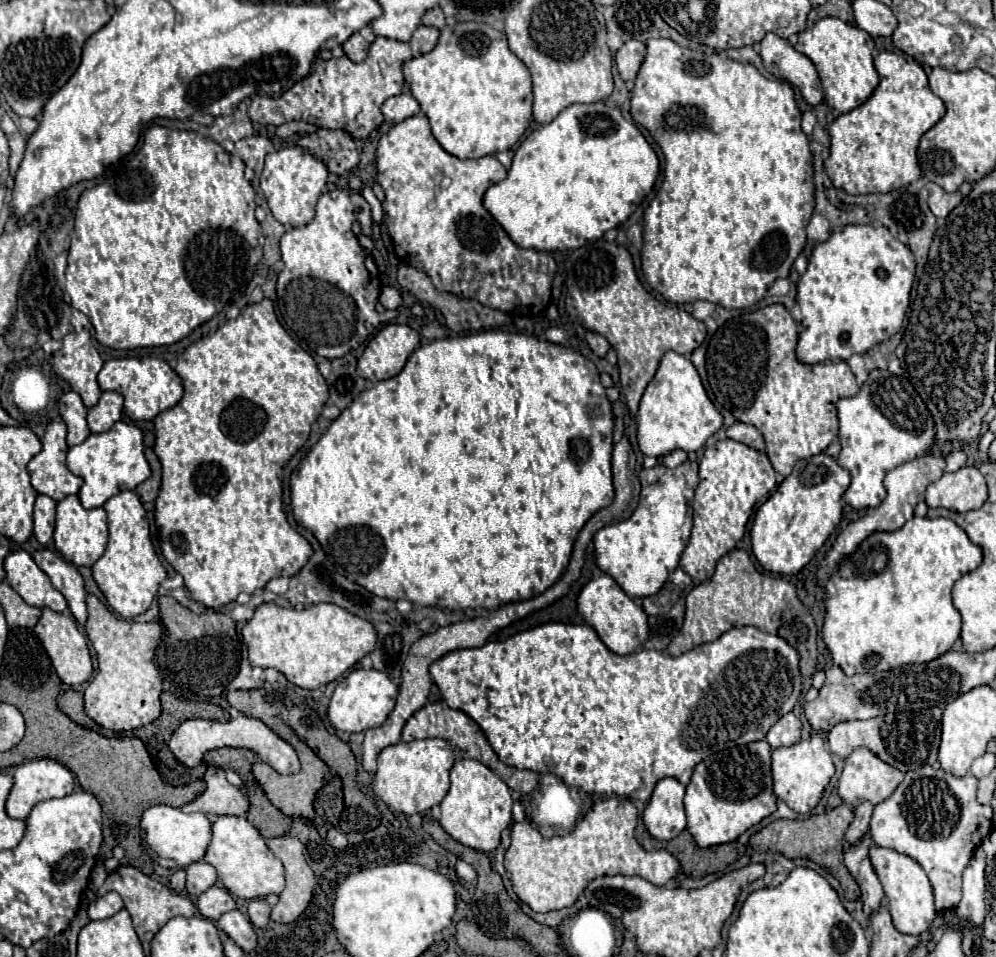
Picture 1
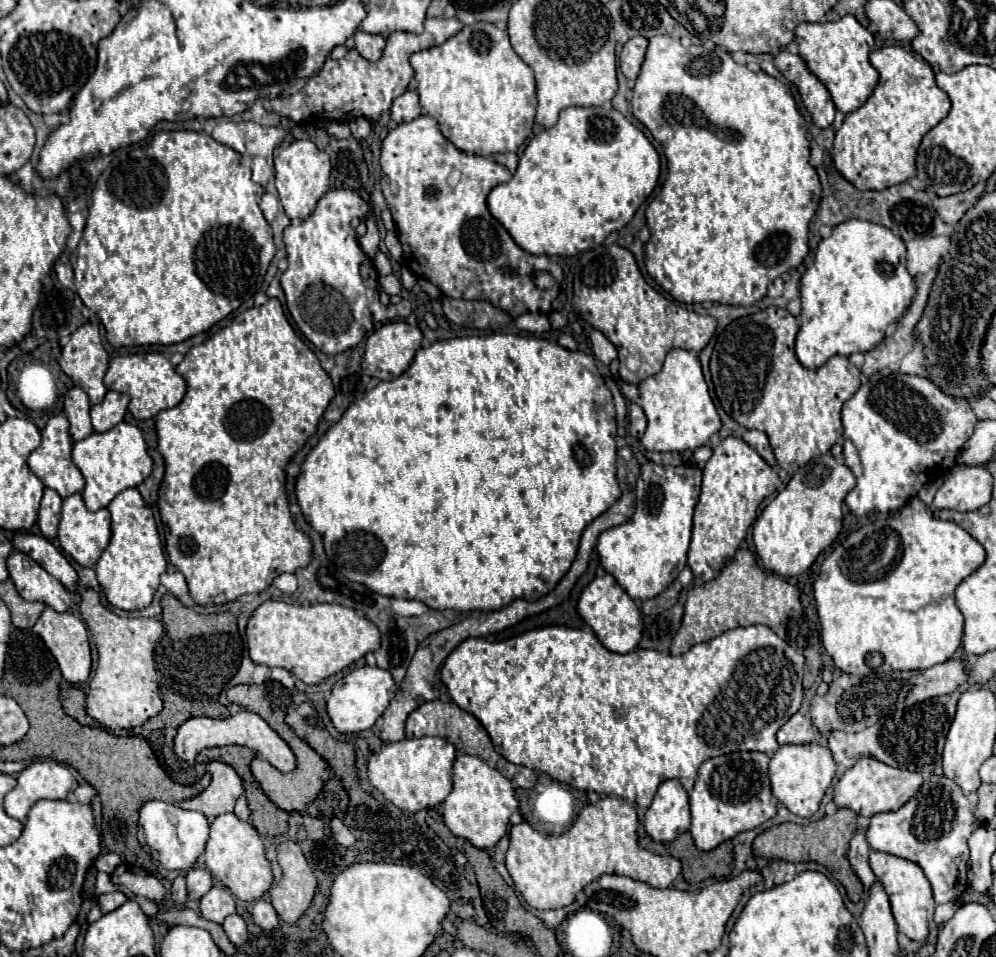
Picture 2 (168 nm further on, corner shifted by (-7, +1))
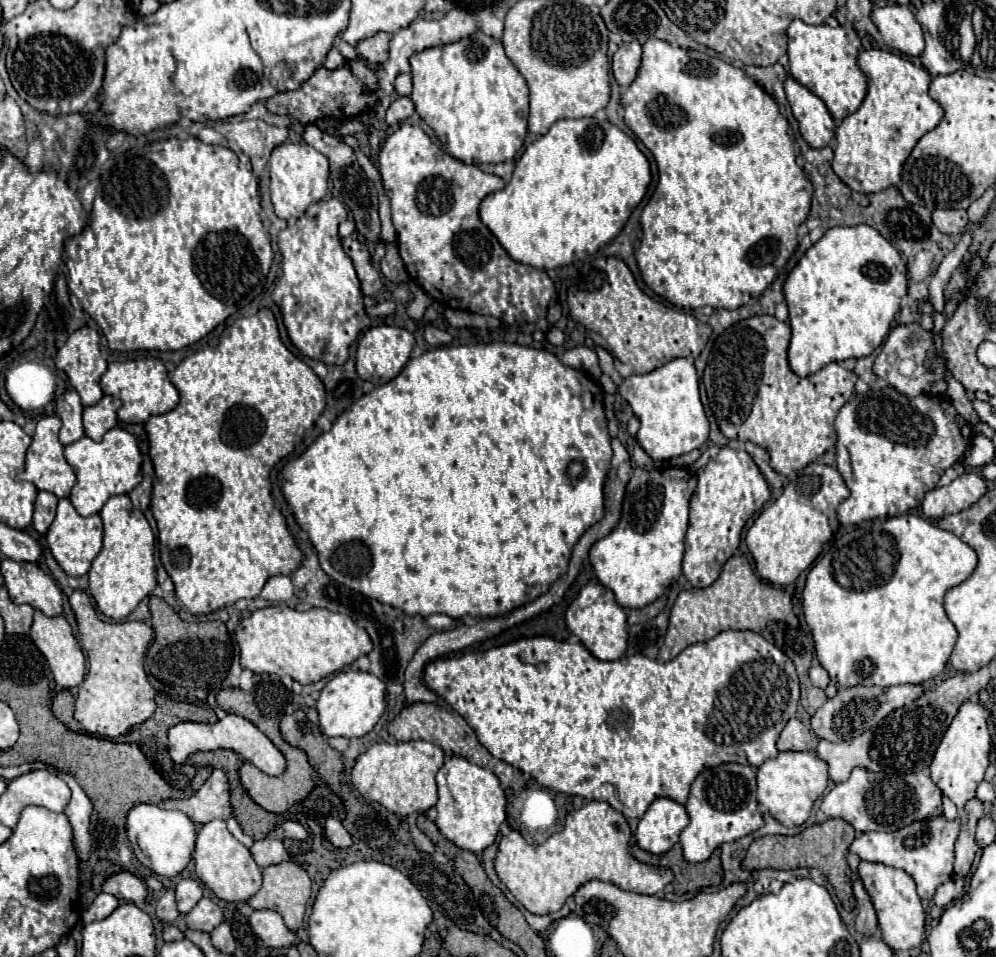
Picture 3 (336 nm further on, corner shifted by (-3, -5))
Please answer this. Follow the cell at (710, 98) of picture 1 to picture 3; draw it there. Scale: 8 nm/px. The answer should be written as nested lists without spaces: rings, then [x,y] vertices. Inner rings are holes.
[[[648,39],[644,45],[642,65],[638,69],[636,79],[628,87],[628,91],[622,95],[622,107],[624,107],[624,121],[634,131],[634,135],[652,151],[658,163],[660,179],[658,187],[644,205],[640,223],[642,223],[642,241],[636,251],[636,261],[642,273],[644,283],[660,297],[668,299],[672,305],[680,309],[698,309],[698,307],[714,307],[714,309],[738,309],[746,305],[750,299],[760,297],[764,289],[776,279],[778,271],[784,269],[788,259],[794,255],[798,247],[798,227],[806,221],[810,213],[810,201],[814,187],[810,179],[804,177],[802,169],[796,165],[796,151],[794,141],[788,133],[788,121],[782,117],[778,103],[760,87],[752,77],[748,77],[742,69],[732,67],[722,57],[714,55],[702,55],[702,53],[688,53],[680,47],[672,47],[666,41],[660,39]]]

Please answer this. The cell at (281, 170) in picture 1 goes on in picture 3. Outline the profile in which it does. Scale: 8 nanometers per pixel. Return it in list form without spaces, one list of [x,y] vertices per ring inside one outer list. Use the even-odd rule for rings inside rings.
[[[282,143],[270,155],[270,195],[280,219],[298,219],[328,191],[328,159],[306,143]]]

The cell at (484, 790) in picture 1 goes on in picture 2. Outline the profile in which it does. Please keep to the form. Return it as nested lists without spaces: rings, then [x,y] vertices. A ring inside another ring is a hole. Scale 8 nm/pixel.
[[[458,755],[452,767],[452,791],[442,803],[446,827],[462,839],[468,839],[474,847],[490,849],[508,831],[508,819],[518,809],[510,779],[498,769],[488,767],[482,759],[472,755]]]

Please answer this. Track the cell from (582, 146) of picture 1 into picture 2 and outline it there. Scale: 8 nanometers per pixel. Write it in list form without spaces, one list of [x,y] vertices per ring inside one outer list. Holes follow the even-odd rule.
[[[568,107],[560,113],[552,129],[544,129],[530,139],[512,179],[490,191],[488,209],[524,251],[548,257],[576,255],[600,245],[612,231],[620,231],[654,191],[658,175],[660,157],[656,149],[620,111],[604,107]]]

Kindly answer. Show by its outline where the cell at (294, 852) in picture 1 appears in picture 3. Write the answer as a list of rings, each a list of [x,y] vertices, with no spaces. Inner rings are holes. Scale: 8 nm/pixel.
[[[284,861],[284,863],[278,863],[278,865],[266,867],[262,871],[262,875],[264,875],[262,889],[248,901],[250,907],[272,909],[272,911],[282,915],[282,919],[284,919],[284,923],[290,931],[300,929],[302,919],[304,919],[304,911],[306,911],[306,903],[308,903],[310,893],[312,893],[312,881],[310,881],[308,873],[300,865],[296,865],[294,861]]]

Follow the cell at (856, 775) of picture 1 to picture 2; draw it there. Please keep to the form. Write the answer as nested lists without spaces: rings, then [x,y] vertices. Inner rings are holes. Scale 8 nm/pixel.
[[[862,757],[834,785],[834,803],[838,807],[848,807],[856,811],[860,817],[872,817],[876,813],[898,811],[918,793],[922,783],[924,783],[924,777],[920,773],[912,773],[906,769],[894,769],[872,757]]]

